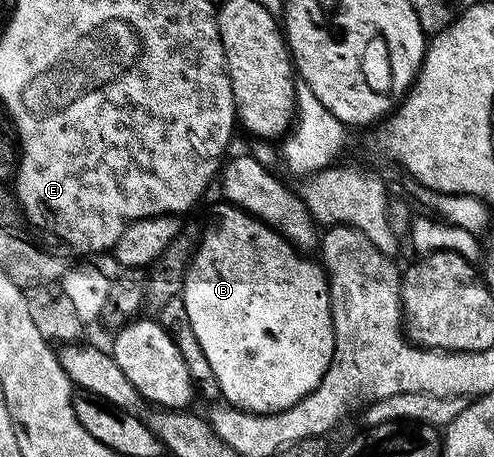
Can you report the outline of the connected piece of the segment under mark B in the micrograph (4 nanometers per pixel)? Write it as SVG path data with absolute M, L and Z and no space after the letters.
M224 200L210 214L211 222L205 223L202 232L202 243L194 258L189 259L190 275L186 283L181 283L180 297L184 300L184 308L188 308L188 320L192 324L192 332L196 332L196 340L200 340L200 348L204 348L204 356L208 356L208 364L212 364L212 372L216 372L216 380L220 380L222 398L235 410L246 410L250 414L275 414L281 410L292 408L308 392L312 392L320 384L324 372L334 355L334 329L332 328L332 312L330 311L330 280L325 270L316 266L315 259L298 250L286 238L283 238L271 226L260 219L247 214L238 206Z

